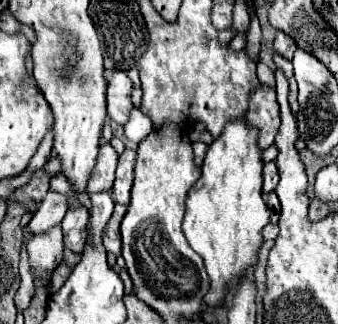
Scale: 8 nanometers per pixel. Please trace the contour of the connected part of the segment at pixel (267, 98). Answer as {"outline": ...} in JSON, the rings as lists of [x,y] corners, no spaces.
{"outline":[[[260,86],[248,106],[246,120],[260,128],[260,148],[266,150],[270,144],[274,144],[274,138],[280,128],[280,110],[276,102],[276,92],[274,88]]]}

